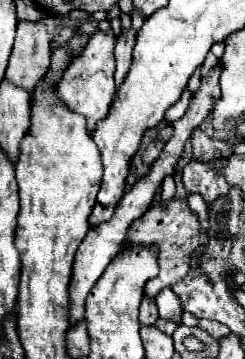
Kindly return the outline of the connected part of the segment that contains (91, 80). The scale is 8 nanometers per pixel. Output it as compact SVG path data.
M97 30L87 46L83 48L83 52L71 60L69 68L65 70L61 82L57 84L57 94L61 98L61 102L73 110L79 112L87 118L87 130L93 132L97 128L97 122L101 122L105 118L105 114L109 114L109 106L111 106L111 94L115 94L115 82L113 82L113 72L115 72L115 58L113 58L113 48L115 48L115 38L113 32L101 32Z

